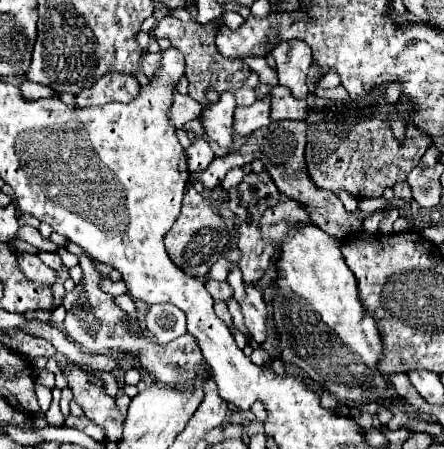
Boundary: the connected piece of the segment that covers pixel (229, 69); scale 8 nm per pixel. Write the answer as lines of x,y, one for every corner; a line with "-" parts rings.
165,16
159,20
159,24
153,30
155,38
167,38
173,48
177,48
185,56
185,66
187,66
187,80
189,80
189,96
195,98
197,102
203,104
203,92
209,84
215,84
219,88
219,94
223,90
235,92
237,88
243,86
243,80
249,76
249,66
241,58
225,58
215,46
215,36
219,30
219,22
209,22
209,24
199,24
195,20
191,22
181,22
175,16

